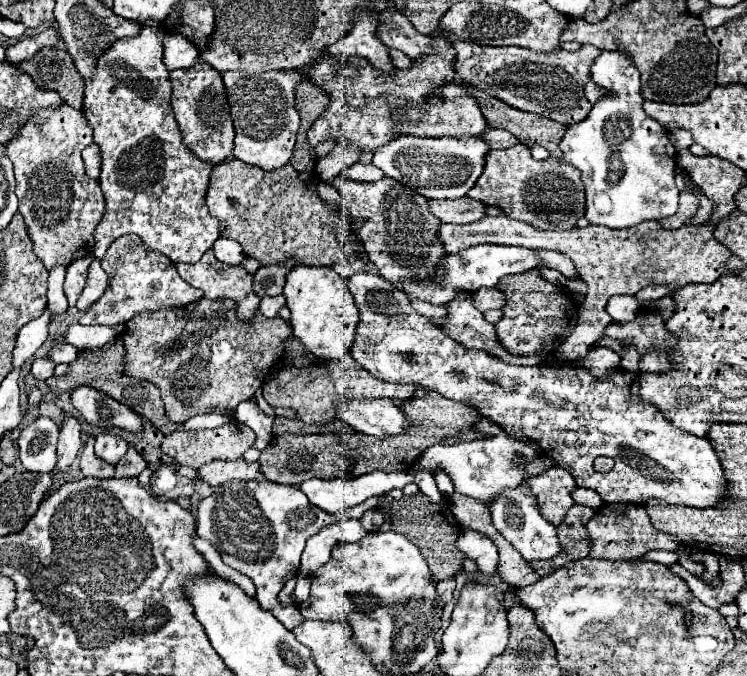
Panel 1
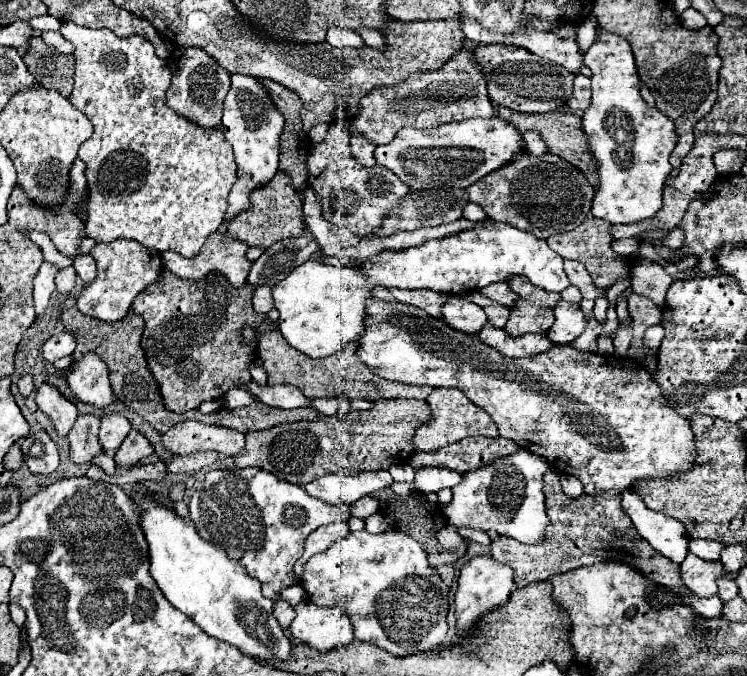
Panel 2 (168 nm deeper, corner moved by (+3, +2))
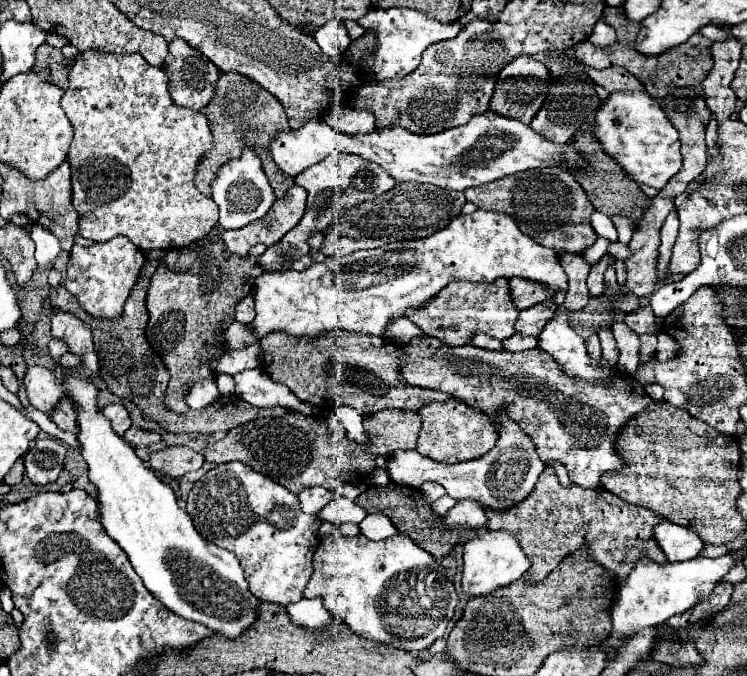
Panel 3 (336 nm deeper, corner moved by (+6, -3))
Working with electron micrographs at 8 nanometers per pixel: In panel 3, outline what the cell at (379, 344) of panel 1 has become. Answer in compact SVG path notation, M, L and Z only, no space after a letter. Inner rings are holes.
M424 337L420 341L412 341L408 345L404 345L402 349L406 349L406 361L402 361L402 377L406 377L406 381L410 385L418 385L418 387L428 387L428 389L438 389L444 391L460 401L464 401L470 407L482 409L488 417L492 417L496 421L496 409L498 405L506 405L506 409L510 409L510 417L514 417L514 421L518 421L518 425L522 425L522 429L526 433L530 433L538 455L542 461L560 461L564 463L564 467L568 469L572 483L576 485L584 485L586 489L594 489L600 487L600 475L612 469L620 469L622 467L622 457L616 455L614 451L614 443L616 443L616 433L620 433L622 425L638 415L642 409L646 409L646 405L654 403L654 399L650 395L646 395L644 387L624 375L618 373L614 377L614 381L610 381L610 385L590 385L588 381L582 379L570 379L564 375L564 371L556 365L556 361L552 359L552 355L548 355L542 349L532 349L532 351L522 351L522 353L510 353L510 351L486 351L474 345L464 345L464 347L448 347L442 345L440 341L434 341L434 337Z

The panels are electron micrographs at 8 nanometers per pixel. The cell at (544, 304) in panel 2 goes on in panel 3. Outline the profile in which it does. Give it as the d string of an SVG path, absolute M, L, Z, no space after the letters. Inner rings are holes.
M544 301L534 307L528 307L520 311L520 317L516 321L516 331L522 335L534 335L538 337L544 329L544 325L554 317L554 311L548 309L546 305L556 305L554 301Z

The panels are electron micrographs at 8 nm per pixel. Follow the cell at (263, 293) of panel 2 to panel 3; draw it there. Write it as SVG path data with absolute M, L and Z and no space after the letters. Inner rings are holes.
M246 295L246 297L240 299L238 305L236 305L234 321L238 321L238 323L248 323L250 319L254 319L254 301L252 301L252 295Z

